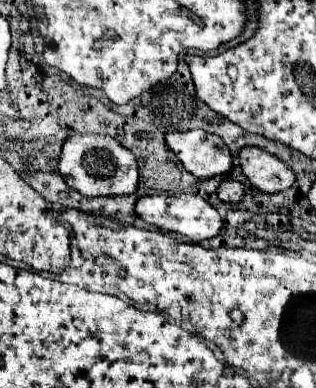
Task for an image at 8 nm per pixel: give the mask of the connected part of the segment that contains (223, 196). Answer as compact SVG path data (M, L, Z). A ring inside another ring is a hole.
M226 178L226 180L218 186L218 198L220 198L222 202L236 204L236 202L242 200L242 196L244 196L244 186L242 186L240 182L236 182L236 180Z

